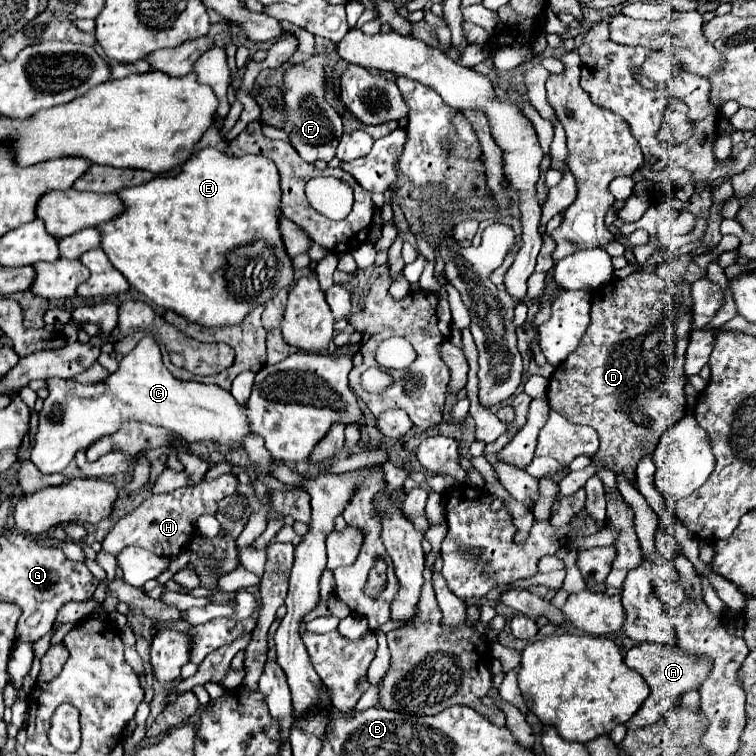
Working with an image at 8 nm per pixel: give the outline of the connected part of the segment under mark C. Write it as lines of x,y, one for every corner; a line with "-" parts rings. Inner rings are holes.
146,335
104,383
80,385
72,379
48,379
50,395
38,413
40,423
30,459
44,475
60,473
78,449
90,447
98,437
118,431
120,423
136,419
170,429
190,443
204,439
216,441
222,449
238,449
248,433
258,433
264,437
265,447
274,459
298,463
312,453
314,445
328,433
334,421
346,425
358,423
362,427
364,417
360,405
348,387
352,357
354,353
332,357
300,351
276,365
264,365
256,373
248,405
242,407
230,391
218,385
182,383
174,379
162,363
158,343

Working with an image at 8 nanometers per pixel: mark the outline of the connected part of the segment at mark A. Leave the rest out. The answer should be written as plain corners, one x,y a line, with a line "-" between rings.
640,643
640,645
632,647
624,655
624,663
626,663
626,667
634,669
636,673
640,673
642,679
650,687
648,699
642,703
642,707
638,709
638,713
626,723
626,729
628,731
656,723
664,713
668,713
674,705
680,703
680,697
686,691
698,689
700,681
710,673
710,667
712,667
712,663
710,663
708,657
688,655
682,649
678,649
678,647
674,647
674,651
672,651
672,649
662,647
662,645
656,645
656,643

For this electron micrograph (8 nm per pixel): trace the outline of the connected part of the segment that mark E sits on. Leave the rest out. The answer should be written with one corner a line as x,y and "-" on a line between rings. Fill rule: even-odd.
200,149
192,153
192,157
182,165
182,171
174,177
154,177
152,181
144,185
136,185
132,189
120,189
116,191
120,201
124,203
124,211
114,217
112,221
96,227
102,235
100,247
108,255
110,263
126,277
130,287
134,287
138,293
142,293
148,301
162,309
172,309
180,313
182,317
188,317
194,323
206,325
206,327
224,327
224,325
236,325
240,323
256,305
266,305
268,299
272,299
282,287
292,287
292,275
294,267
290,257
286,255
280,231
278,231
278,215
280,215
280,179
276,165
258,155
244,155
244,157
232,157
228,153
222,153
218,149

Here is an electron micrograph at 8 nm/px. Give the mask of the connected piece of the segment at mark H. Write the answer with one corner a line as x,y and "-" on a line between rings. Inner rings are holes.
232,473
220,475
212,481
202,481
196,487
180,487
168,495
152,495
146,499
134,513
122,517
114,529
108,533
108,537
102,541
102,549
110,555
118,555
124,547
136,545
142,549
148,549
156,555
174,557
182,553
182,547
186,549
190,539
196,531
196,519
204,513
214,515
218,501
226,495
236,493
236,477

